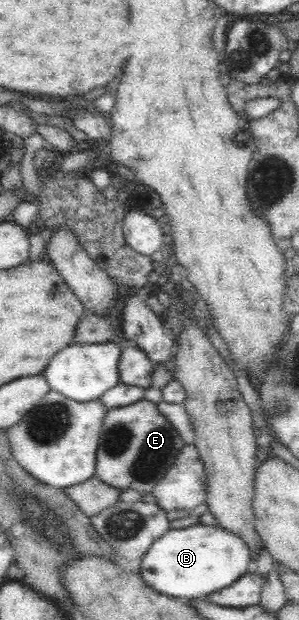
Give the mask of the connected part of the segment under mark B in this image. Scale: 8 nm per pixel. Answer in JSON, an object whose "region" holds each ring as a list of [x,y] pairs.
{"region":[[[195,525],[168,529],[152,543],[141,559],[142,580],[156,592],[179,600],[200,599],[230,586],[246,574],[251,553],[242,538],[218,525]]]}

